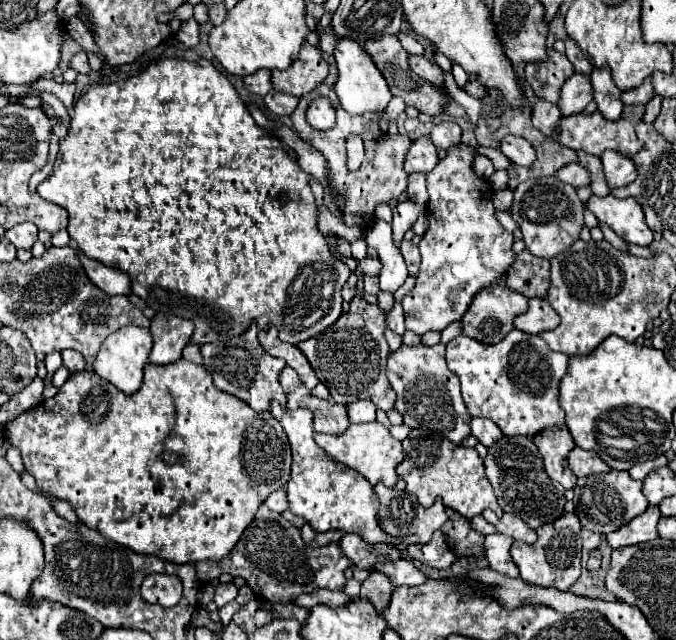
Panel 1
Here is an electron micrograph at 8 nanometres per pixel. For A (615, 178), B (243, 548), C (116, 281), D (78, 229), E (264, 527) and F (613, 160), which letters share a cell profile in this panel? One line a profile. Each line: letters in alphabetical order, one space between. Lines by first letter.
A F
B E
C
D

